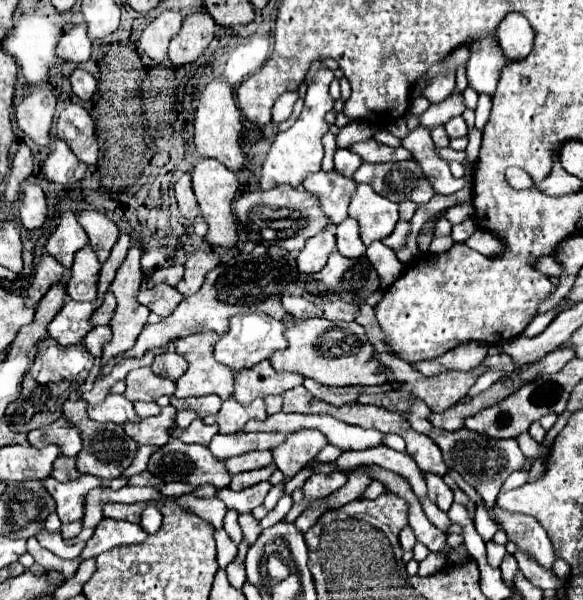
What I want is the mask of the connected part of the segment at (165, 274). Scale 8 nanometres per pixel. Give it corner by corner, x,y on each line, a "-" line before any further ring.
173,265
173,267
165,267
165,269
157,269
149,281
147,287
155,287
159,283
167,283
167,285
175,285
179,283
179,279
183,277
183,265

